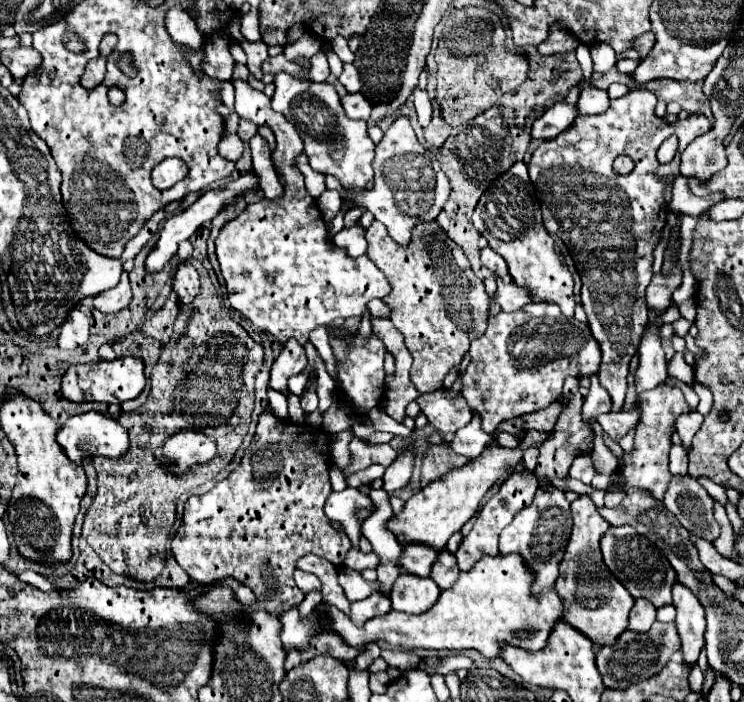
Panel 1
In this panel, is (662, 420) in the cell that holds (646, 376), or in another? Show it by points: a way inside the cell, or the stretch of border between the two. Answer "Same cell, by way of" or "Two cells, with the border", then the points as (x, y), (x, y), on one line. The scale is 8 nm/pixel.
Two cells, with the border (639, 398), (641, 392), (646, 392), (655, 389), (656, 387), (659, 387), (660, 385), (664, 384)

